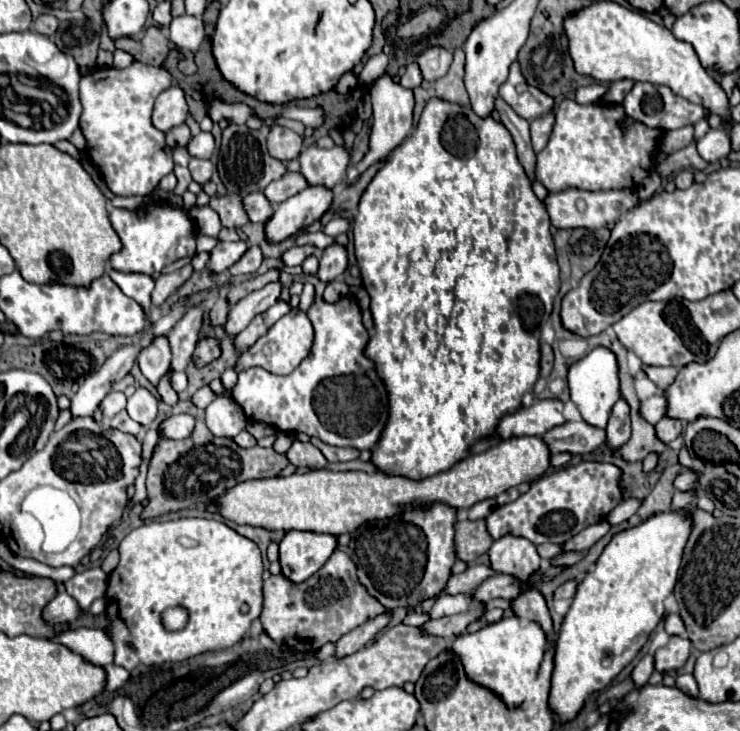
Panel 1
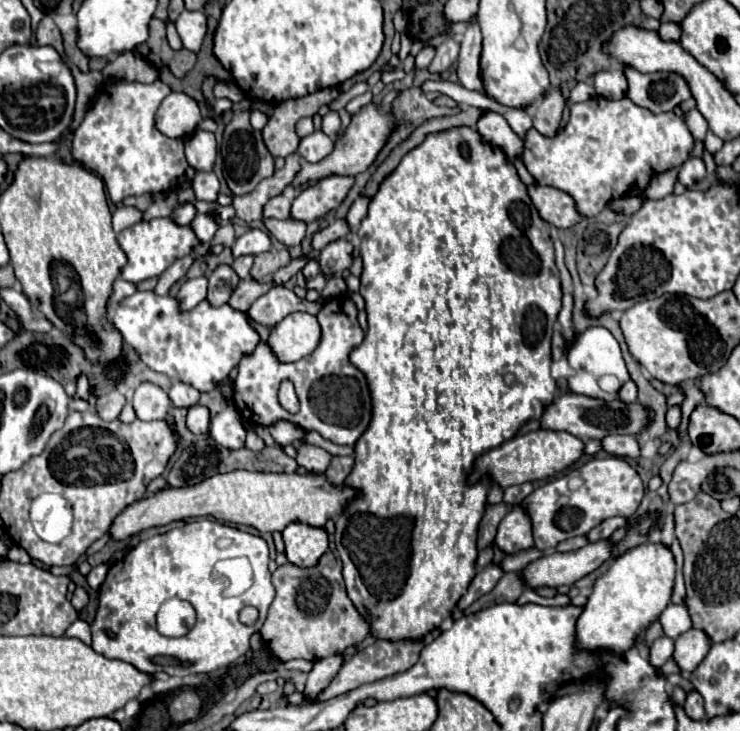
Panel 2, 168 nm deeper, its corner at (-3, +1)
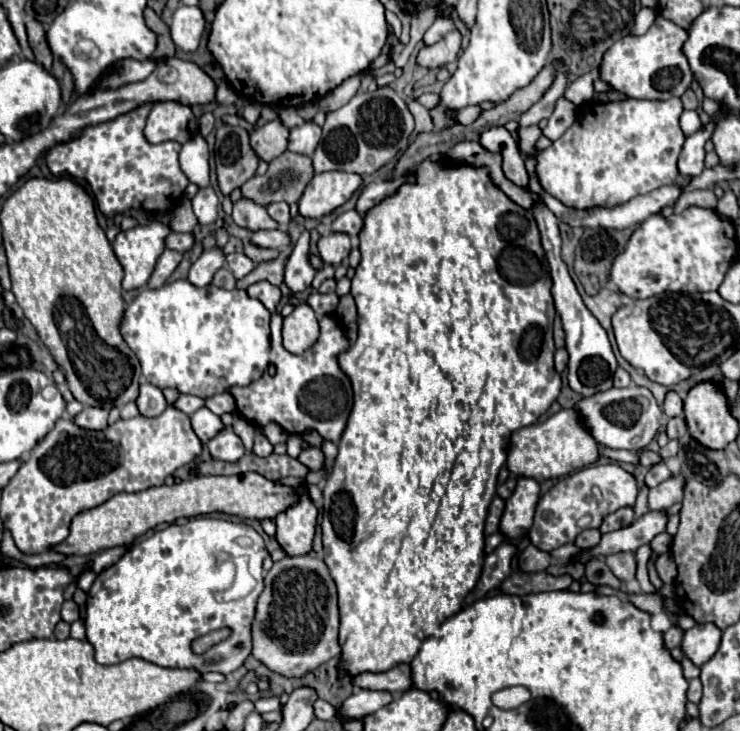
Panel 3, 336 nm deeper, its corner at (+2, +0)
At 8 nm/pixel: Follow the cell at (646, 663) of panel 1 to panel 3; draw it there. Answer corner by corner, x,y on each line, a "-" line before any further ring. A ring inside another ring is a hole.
672,626
668,632
664,632
664,644
666,644
666,648
672,650
672,648
680,646
682,636
684,636
684,632
682,632
682,628
678,628
678,626

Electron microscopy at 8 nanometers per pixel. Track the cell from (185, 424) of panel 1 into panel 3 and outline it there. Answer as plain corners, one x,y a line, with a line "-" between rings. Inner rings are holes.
200,408
198,412
194,412
194,414
190,416
190,420
192,420
194,432
198,434
198,438
200,438
204,444
206,444
208,440
212,440
220,430
226,428
224,422
222,422
222,418
216,416
216,414
212,414
208,408

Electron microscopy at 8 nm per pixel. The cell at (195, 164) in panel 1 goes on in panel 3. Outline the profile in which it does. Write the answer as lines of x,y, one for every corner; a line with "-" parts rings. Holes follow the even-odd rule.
202,188
192,198
192,208
194,208
194,214
202,226
218,220
218,198
212,188

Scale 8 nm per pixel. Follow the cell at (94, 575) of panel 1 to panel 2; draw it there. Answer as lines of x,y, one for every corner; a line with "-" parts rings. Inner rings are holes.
77,587
75,593
73,593
73,597
71,597
71,603
73,603
73,607
75,607
77,611
81,611
81,609
89,603
89,593
87,593
87,589
85,589
85,587

